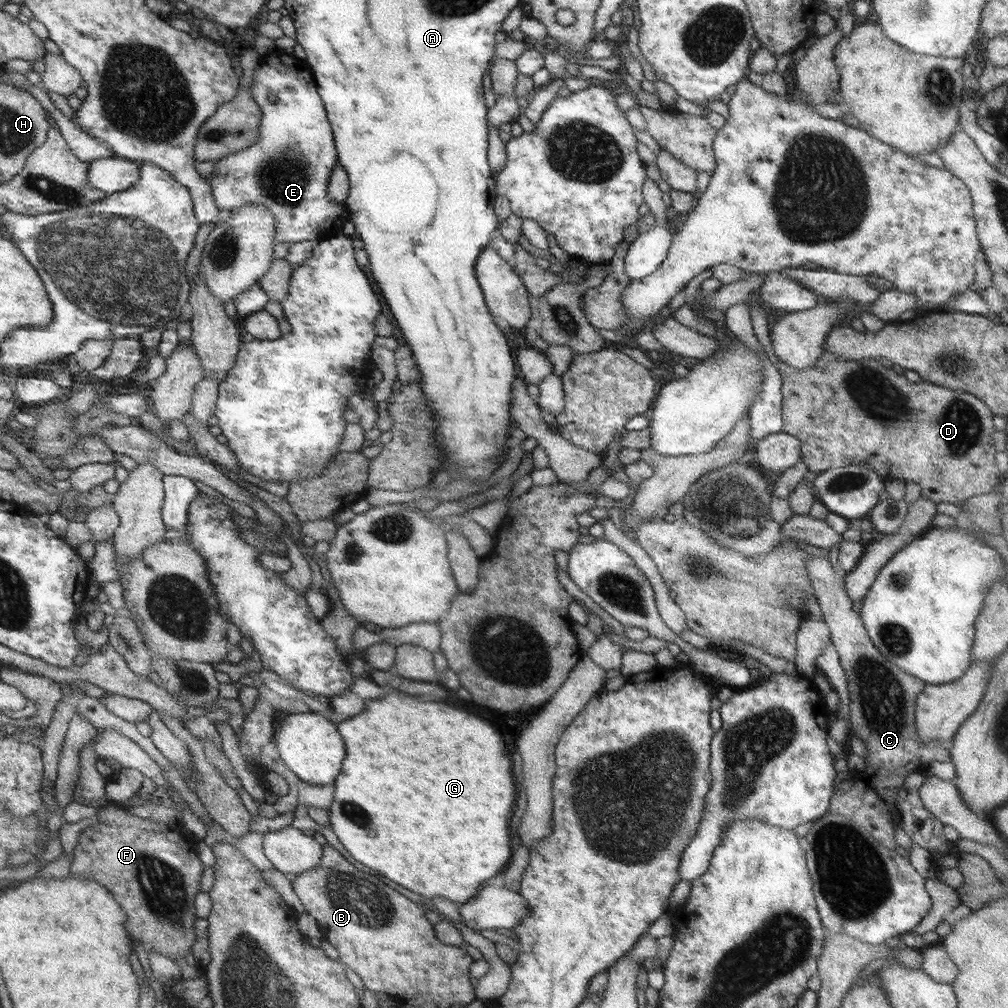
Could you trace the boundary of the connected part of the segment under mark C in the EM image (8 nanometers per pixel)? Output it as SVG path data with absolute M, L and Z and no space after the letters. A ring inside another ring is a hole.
M810 556L810 562L807 564L808 577L811 578L812 588L814 590L814 599L818 602L824 624L829 629L830 642L837 651L838 659L847 679L847 693L849 693L849 723L851 723L851 732L861 740L865 747L865 756L863 763L865 766L861 772L865 774L901 774L901 776L881 776L875 782L867 780L865 786L875 790L889 790L889 788L902 788L904 778L917 770L921 764L928 764L932 761L945 762L950 761L950 749L952 742L921 742L918 730L915 730L915 700L922 694L924 684L915 678L915 675L907 674L897 665L888 661L873 645L860 616L851 609L851 601L845 594L843 576L838 576L832 569L832 563L828 558L822 556Z

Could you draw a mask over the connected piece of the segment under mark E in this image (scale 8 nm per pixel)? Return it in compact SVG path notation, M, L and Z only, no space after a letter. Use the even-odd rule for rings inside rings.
M274 50L262 57L261 64L253 73L249 90L262 110L259 123L260 137L249 148L215 161L213 179L205 179L212 190L215 206L229 213L241 206L251 206L251 203L263 206L275 221L275 242L279 243L287 242L291 245L303 240L319 242L333 238L335 234L341 234L343 222L349 220L347 208L341 204L331 203L326 193L329 173L338 155L326 109L322 105L317 83L311 76L308 66L291 53ZM269 94L275 96L274 102L267 99Z

